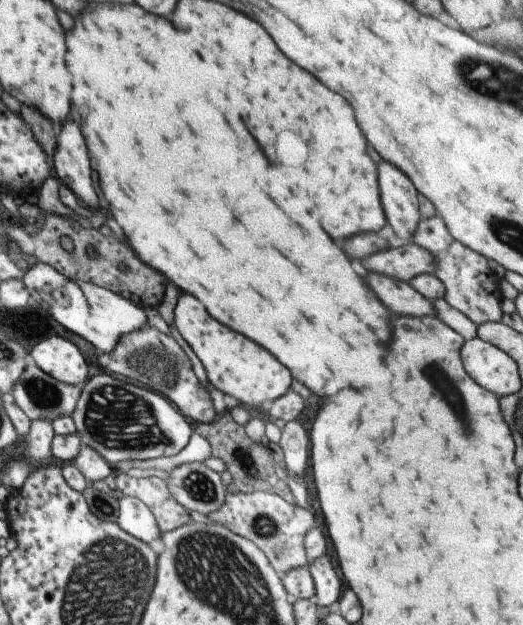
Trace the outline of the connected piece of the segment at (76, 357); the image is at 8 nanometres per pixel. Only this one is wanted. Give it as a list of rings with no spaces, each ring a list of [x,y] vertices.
[[[61,336],[47,338],[31,352],[37,367],[61,383],[81,387],[89,376],[89,368],[75,343]]]

